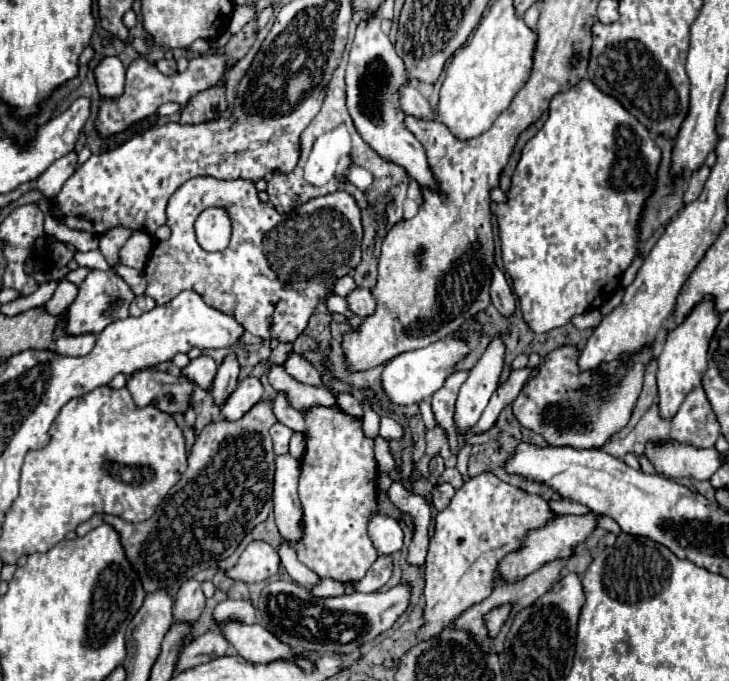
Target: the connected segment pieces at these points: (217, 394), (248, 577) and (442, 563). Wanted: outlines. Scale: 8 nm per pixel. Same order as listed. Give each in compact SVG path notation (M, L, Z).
M227 356L225 362L219 366L213 386L211 386L211 396L213 396L215 406L223 406L229 394L237 388L237 374L239 374L239 364L235 356Z
M251 542L239 562L225 574L241 582L263 582L279 572L279 554L267 542Z
M485 472L475 478L469 478L451 498L451 504L435 516L435 530L429 540L429 550L427 550L427 562L425 562L425 626L419 630L421 640L429 640L431 636L437 636L443 628L451 626L455 616L459 612L467 610L469 606L477 604L479 600L485 600L491 590L495 588L495 564L507 554L519 548L523 542L523 536L531 528L543 526L553 512L549 510L547 502L537 496L529 494L521 488L515 488L511 484L501 482L497 476Z

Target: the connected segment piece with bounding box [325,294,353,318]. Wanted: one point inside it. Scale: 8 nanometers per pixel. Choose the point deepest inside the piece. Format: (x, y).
(334, 303)

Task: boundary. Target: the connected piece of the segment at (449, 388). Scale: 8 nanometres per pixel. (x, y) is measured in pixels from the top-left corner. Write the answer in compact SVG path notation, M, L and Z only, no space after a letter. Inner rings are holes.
M457 370L451 376L447 376L447 380L443 382L443 386L431 396L431 408L435 414L437 424L447 430L449 434L449 446L453 450L453 454L459 452L459 434L455 432L455 422L453 422L453 412L455 412L455 400L459 394L461 384L465 382L465 378L469 376L469 370Z

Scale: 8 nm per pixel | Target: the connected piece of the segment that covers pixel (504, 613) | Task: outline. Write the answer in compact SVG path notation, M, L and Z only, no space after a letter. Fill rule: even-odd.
M495 608L495 610L491 610L485 616L485 622L487 622L487 628L489 628L489 634L491 636L495 636L499 632L499 628L507 620L507 616L509 616L509 608Z

